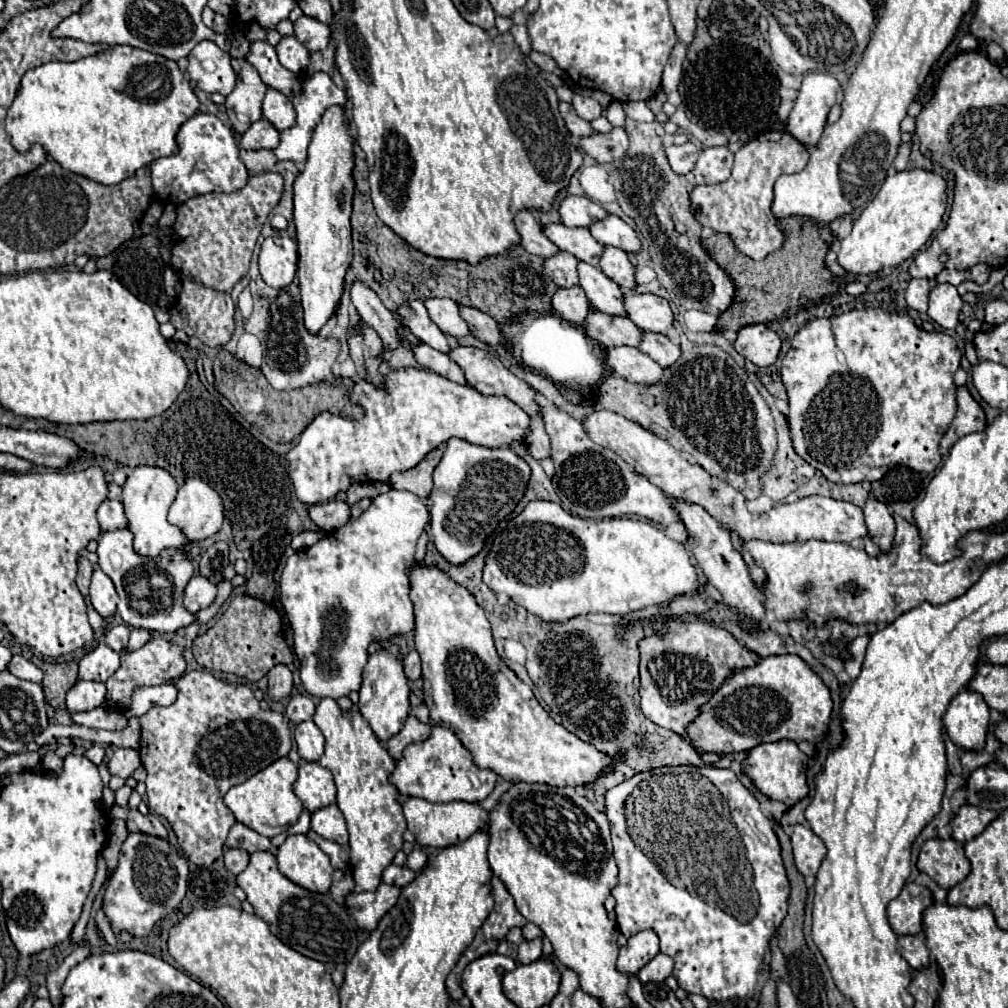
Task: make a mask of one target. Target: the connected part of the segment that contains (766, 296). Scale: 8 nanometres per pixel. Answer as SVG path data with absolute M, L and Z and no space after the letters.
M787 217L787 219L779 219L779 227L785 231L785 245L779 251L769 253L763 261L753 261L751 257L743 255L735 243L731 243L729 235L717 233L709 239L703 241L703 247L709 249L711 257L733 277L735 287L737 287L737 297L735 303L719 317L719 329L733 329L739 331L747 325L757 325L757 323L769 323L773 319L783 317L785 313L793 313L793 309L801 309L801 307L809 307L811 303L821 303L825 297L837 293L843 285L835 279L835 275L829 271L829 267L825 265L825 255L831 249L831 245L835 243L835 235L831 231L829 225L817 225L811 217Z

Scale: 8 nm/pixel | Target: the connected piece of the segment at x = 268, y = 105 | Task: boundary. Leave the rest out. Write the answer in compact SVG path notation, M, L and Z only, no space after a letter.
M267 89L263 99L263 117L277 129L285 131L287 127L295 125L295 109L293 103L279 91Z

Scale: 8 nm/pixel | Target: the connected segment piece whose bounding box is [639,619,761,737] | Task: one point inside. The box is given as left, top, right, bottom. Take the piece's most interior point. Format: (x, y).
(679, 672)

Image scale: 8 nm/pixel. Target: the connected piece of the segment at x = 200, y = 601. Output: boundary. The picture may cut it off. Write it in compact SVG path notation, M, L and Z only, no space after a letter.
M195 575L185 587L185 607L193 613L207 609L217 597L217 585L203 575Z

